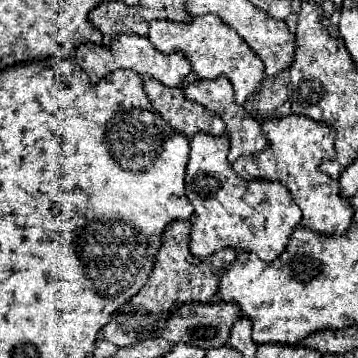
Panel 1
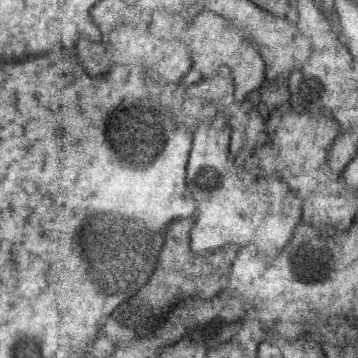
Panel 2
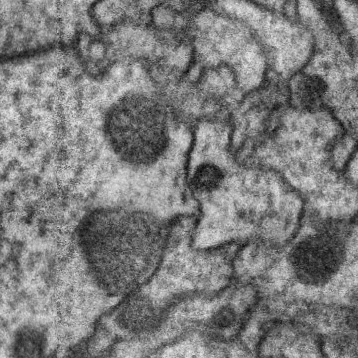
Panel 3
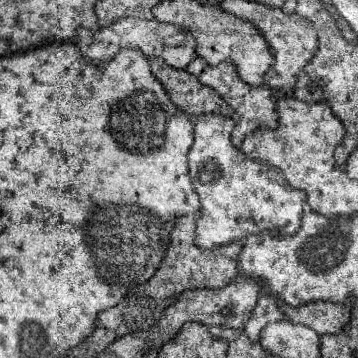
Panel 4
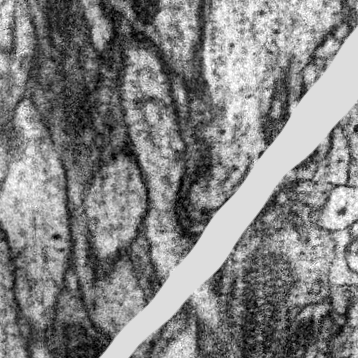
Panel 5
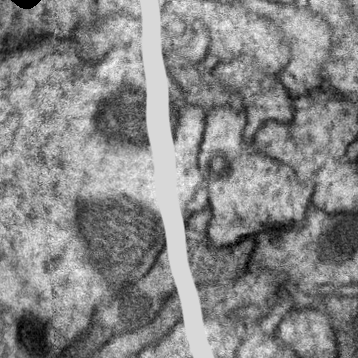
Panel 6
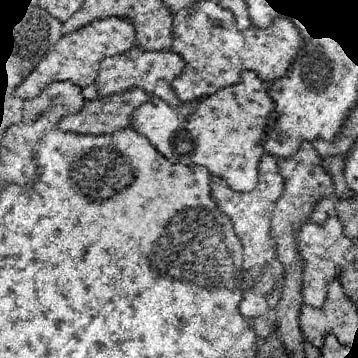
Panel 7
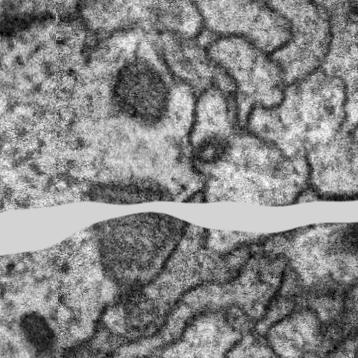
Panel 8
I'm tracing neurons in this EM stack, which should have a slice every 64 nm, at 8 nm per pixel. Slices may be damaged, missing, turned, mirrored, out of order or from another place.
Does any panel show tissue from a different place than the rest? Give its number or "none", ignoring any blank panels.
5

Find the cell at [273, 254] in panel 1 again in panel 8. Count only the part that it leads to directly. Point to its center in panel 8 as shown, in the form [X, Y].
[246, 177]

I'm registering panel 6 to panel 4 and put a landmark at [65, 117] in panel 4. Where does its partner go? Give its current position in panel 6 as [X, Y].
[46, 119]

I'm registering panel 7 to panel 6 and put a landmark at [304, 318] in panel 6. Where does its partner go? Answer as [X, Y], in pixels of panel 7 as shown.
[357, 164]

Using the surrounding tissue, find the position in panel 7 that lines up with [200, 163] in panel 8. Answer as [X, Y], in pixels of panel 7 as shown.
[185, 157]

